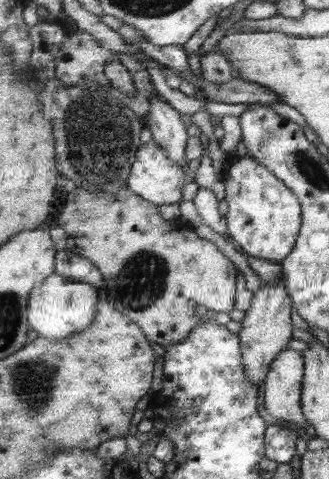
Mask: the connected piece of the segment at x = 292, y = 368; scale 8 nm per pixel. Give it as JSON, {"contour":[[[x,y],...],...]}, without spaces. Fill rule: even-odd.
{"contour":[[[287,346],[270,362],[269,372],[266,374],[261,391],[261,402],[265,406],[265,414],[274,421],[290,425],[295,430],[298,430],[299,426],[305,429],[308,424],[305,413],[302,411],[302,372],[304,368],[305,360],[303,360],[302,353]]]}

